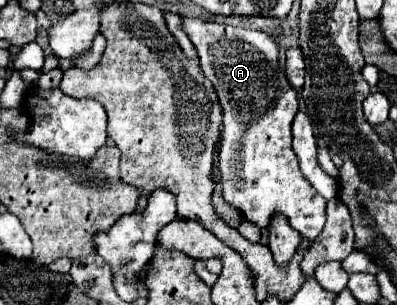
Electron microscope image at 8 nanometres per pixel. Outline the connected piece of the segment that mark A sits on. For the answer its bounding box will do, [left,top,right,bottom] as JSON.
[183,18,327,242]

